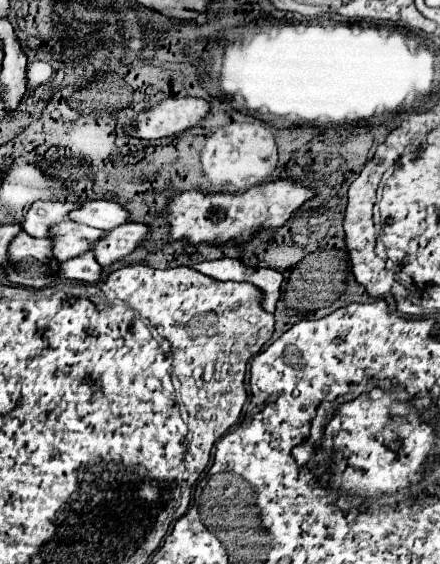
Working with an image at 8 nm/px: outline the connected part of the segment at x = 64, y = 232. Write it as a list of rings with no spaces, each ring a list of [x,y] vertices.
[[[61,221],[53,225],[49,239],[51,239],[51,257],[55,261],[67,261],[71,257],[77,257],[91,249],[91,243],[95,243],[103,235],[101,229],[93,229],[89,225],[81,225],[75,221]]]

